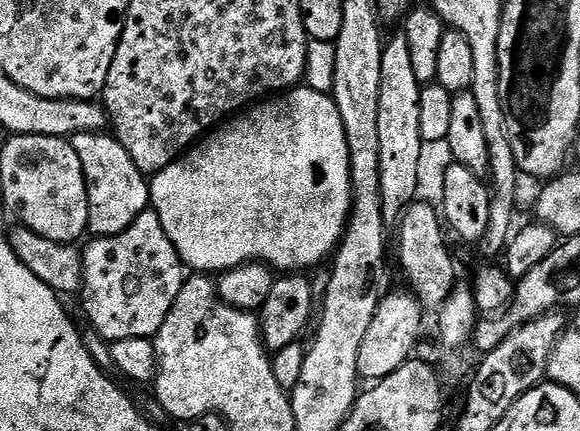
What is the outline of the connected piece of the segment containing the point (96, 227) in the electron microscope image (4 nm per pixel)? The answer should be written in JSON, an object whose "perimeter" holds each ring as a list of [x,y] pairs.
{"perimeter":[[[79,131],[70,136],[71,148],[81,157],[81,169],[87,182],[89,197],[88,232],[92,236],[116,235],[137,219],[142,211],[148,210],[151,202],[151,189],[148,176],[144,175],[137,165],[133,165],[133,157],[125,153],[125,149],[114,134],[103,131]]]}

